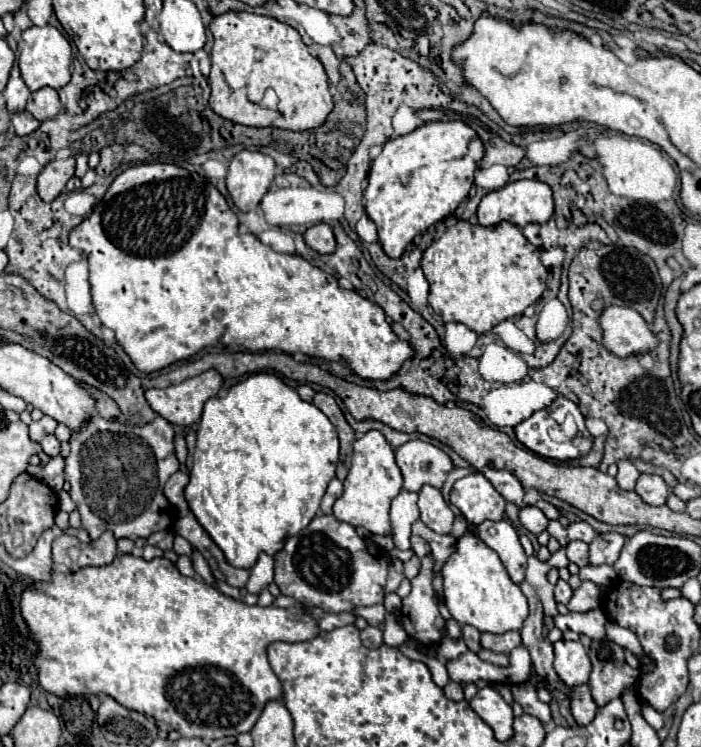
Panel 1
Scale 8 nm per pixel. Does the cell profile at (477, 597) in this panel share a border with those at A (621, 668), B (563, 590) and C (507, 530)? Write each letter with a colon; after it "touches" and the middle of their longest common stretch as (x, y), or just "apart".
A: apart
B: apart
C: touches (498, 556)

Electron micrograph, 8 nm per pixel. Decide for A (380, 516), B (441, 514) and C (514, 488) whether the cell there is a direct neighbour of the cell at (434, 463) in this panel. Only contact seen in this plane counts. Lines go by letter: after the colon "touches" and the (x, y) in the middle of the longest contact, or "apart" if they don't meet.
A: touches (399, 469)
B: touches (429, 485)
C: apart

